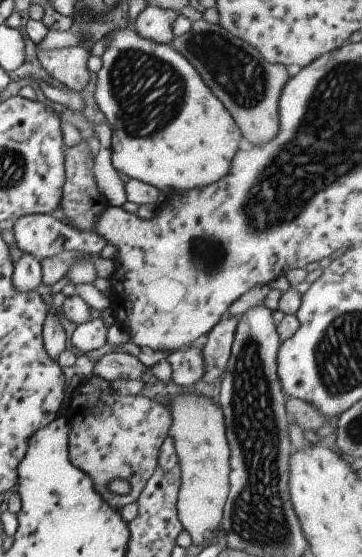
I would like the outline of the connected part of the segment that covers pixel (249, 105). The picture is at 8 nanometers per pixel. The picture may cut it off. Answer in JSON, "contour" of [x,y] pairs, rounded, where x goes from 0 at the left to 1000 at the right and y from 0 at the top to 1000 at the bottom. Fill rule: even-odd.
{"contour":[[[564,34],[530,43],[522,57],[481,66],[475,84],[528,111],[583,165],[638,201],[655,226],[666,226],[671,251],[691,259],[749,255],[771,237],[771,176],[798,135],[787,118],[732,108],[699,83],[644,65],[610,45]]]}

